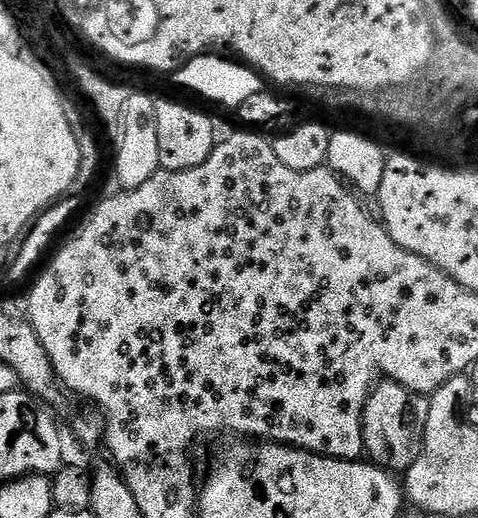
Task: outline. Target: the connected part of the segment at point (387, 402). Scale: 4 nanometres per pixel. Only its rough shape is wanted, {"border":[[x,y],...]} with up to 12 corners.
{"border":[[384,380],[363,410],[366,457],[405,472],[429,404]]}

